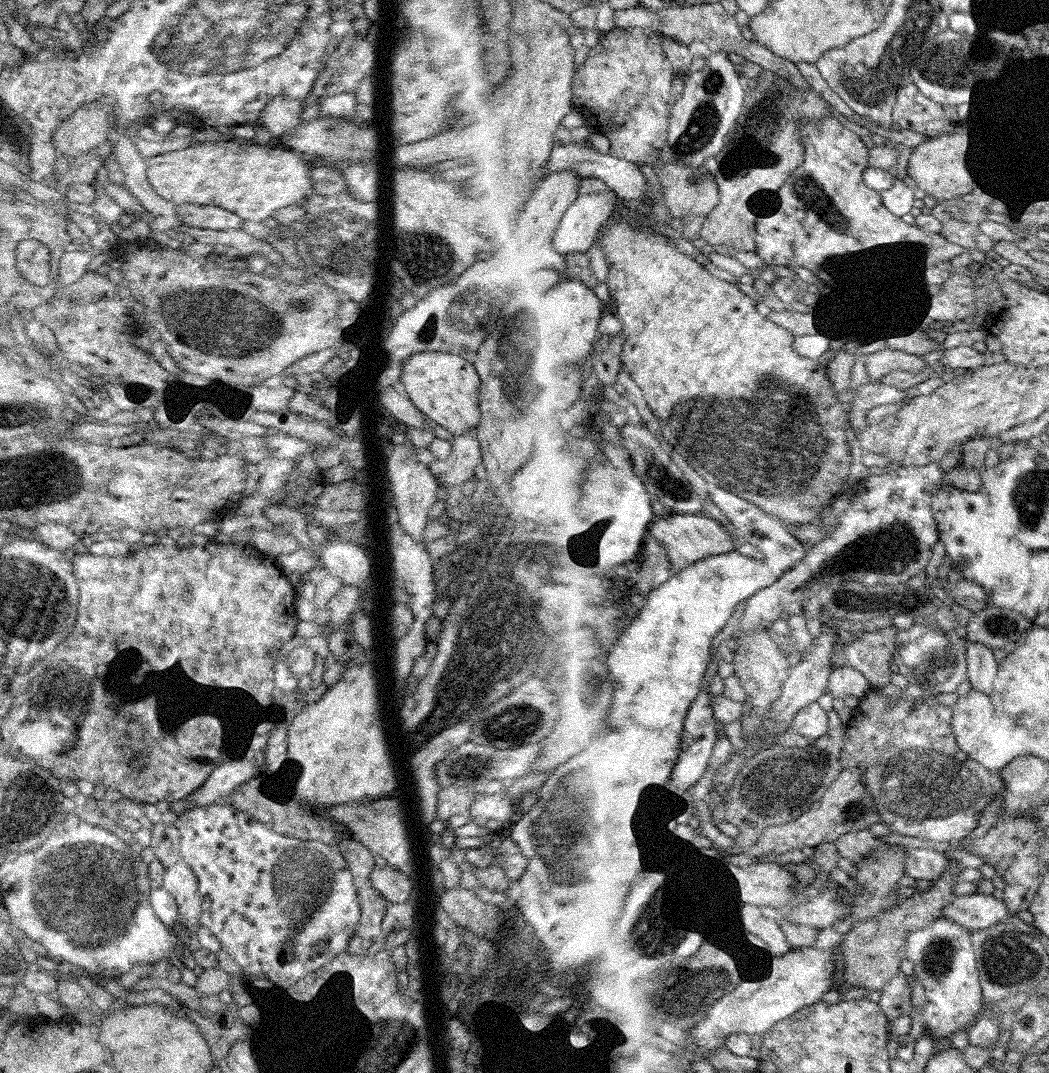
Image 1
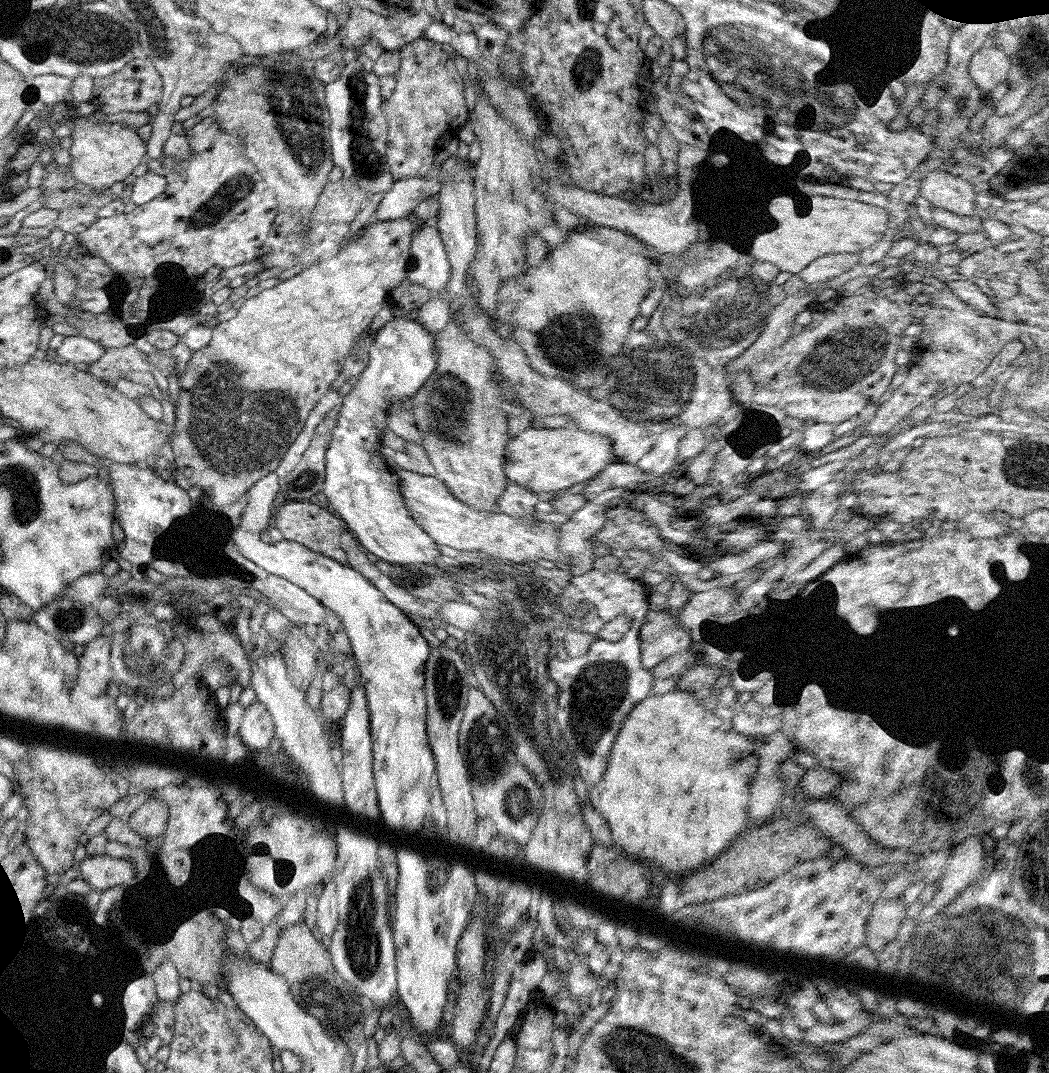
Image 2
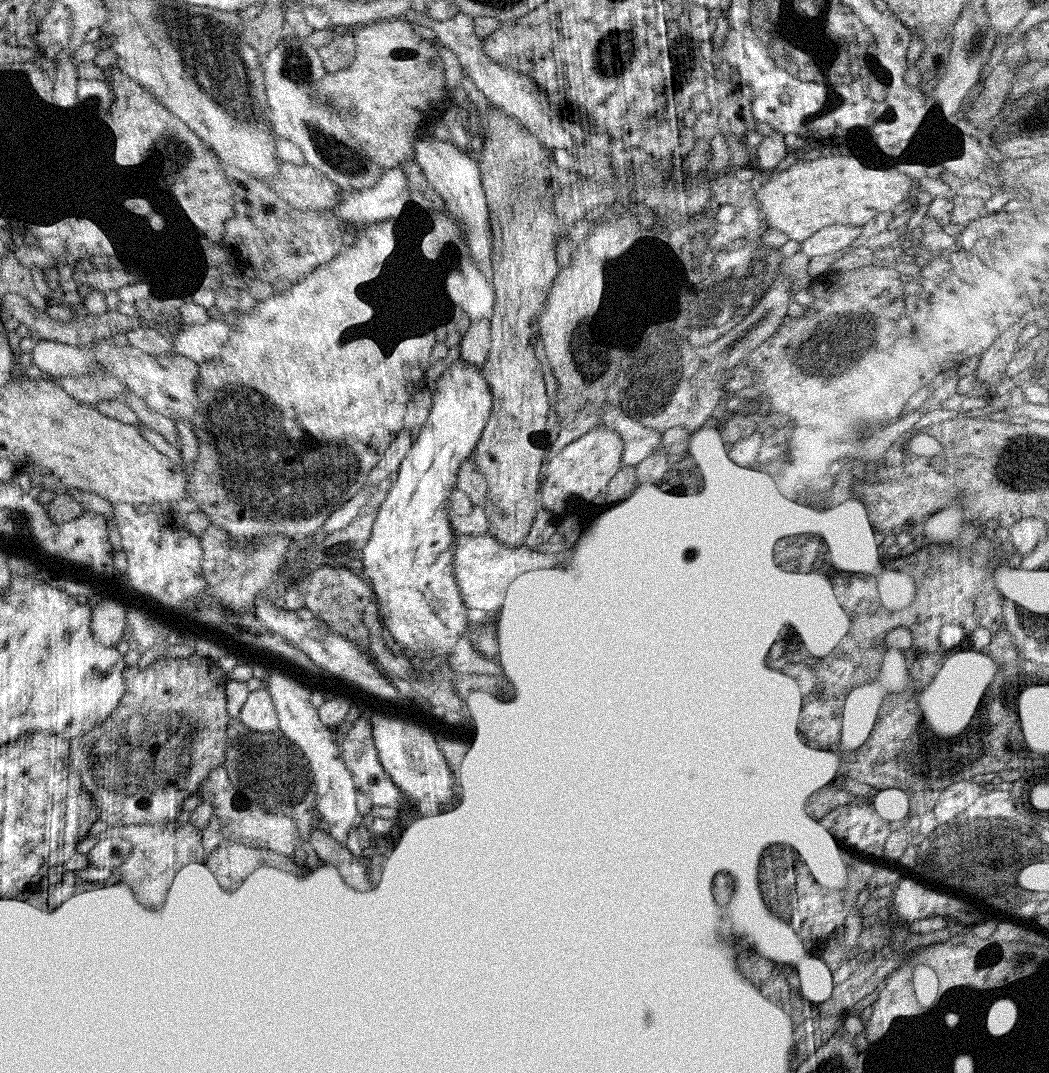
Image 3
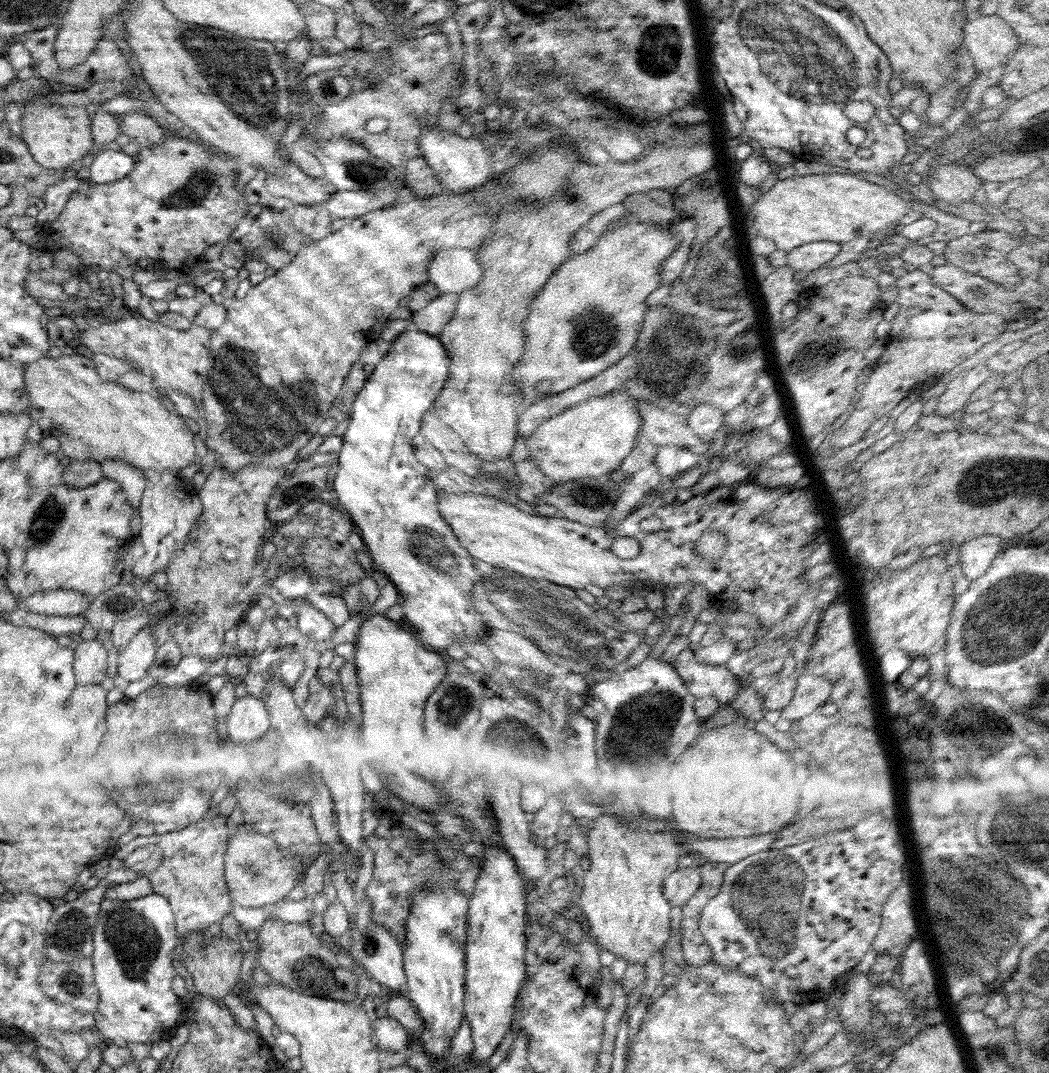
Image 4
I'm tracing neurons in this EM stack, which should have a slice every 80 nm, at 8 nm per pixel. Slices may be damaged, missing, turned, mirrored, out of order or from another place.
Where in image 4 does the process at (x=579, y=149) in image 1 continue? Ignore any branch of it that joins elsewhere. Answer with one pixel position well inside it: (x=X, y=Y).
(x=342, y=205)

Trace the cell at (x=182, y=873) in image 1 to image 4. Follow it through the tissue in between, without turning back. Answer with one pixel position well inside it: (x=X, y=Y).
(x=898, y=929)

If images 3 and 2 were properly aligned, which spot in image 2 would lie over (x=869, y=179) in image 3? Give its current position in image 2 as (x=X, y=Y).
(x=860, y=217)

